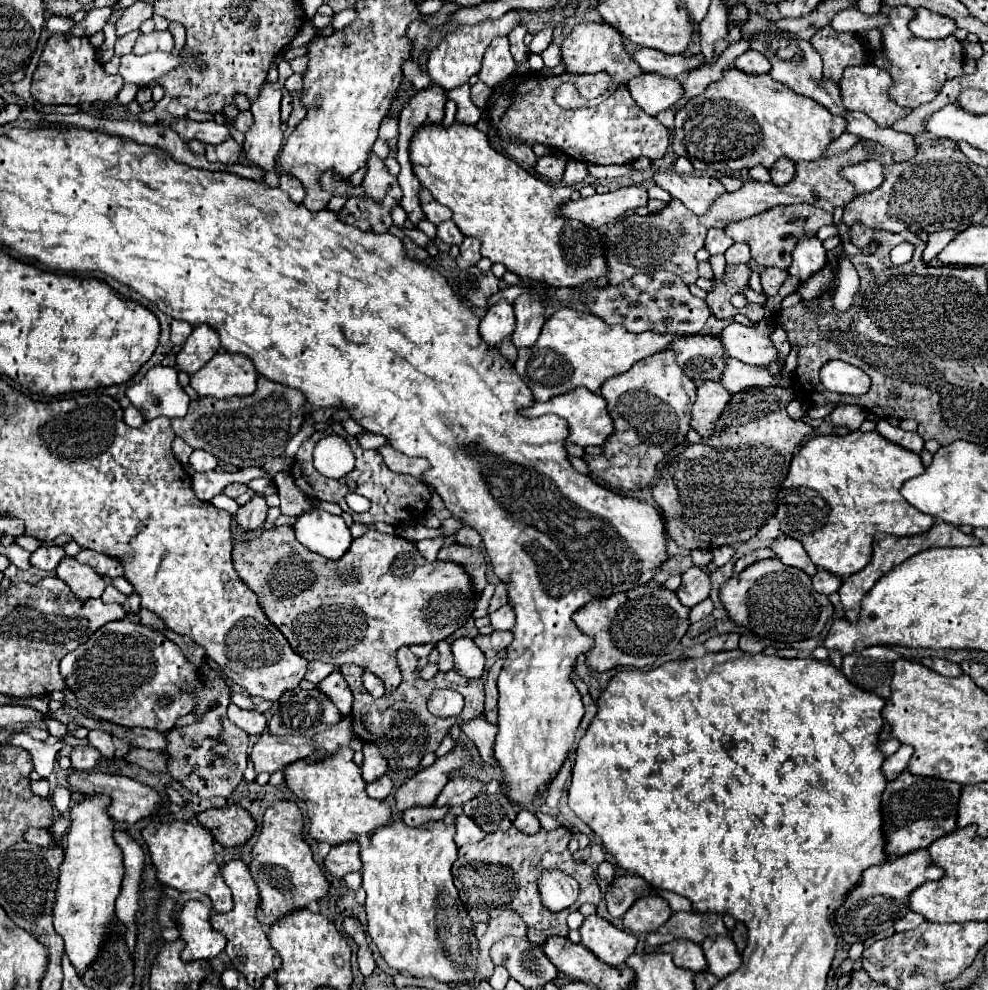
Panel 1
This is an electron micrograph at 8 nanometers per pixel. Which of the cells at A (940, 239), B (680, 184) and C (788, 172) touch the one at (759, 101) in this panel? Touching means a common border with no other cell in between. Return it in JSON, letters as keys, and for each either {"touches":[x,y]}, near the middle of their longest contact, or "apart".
{"A":"apart","B":{"touches":[701,172]},"C":{"touches":[782,157]}}

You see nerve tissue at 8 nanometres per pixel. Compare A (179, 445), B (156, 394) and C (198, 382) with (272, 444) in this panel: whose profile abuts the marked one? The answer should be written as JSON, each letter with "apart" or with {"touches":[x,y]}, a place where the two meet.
{"A":{"touches":[185,442]},"B":{"touches":[185,414]},"C":{"touches":[234,395]}}

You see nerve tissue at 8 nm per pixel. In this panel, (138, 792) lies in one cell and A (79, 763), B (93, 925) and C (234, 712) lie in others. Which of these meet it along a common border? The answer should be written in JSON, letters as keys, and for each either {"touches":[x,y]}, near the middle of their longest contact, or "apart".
{"A":{"touches":[84,771]},"B":{"touches":[106,807]},"C":"apart"}

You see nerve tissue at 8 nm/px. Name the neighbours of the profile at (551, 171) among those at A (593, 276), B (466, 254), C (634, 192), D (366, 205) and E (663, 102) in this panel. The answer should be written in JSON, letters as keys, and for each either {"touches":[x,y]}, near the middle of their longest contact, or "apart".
{"A":{"touches":[551,182]},"B":"apart","C":"apart","D":"apart","E":"apart"}

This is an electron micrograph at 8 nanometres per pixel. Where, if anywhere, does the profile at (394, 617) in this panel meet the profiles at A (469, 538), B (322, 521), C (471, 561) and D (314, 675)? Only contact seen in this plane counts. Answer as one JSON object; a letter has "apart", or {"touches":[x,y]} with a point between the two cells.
{"A":"apart","B":{"touches":[318,553]},"C":{"touches":[465,569]},"D":{"touches":[323,662]}}

